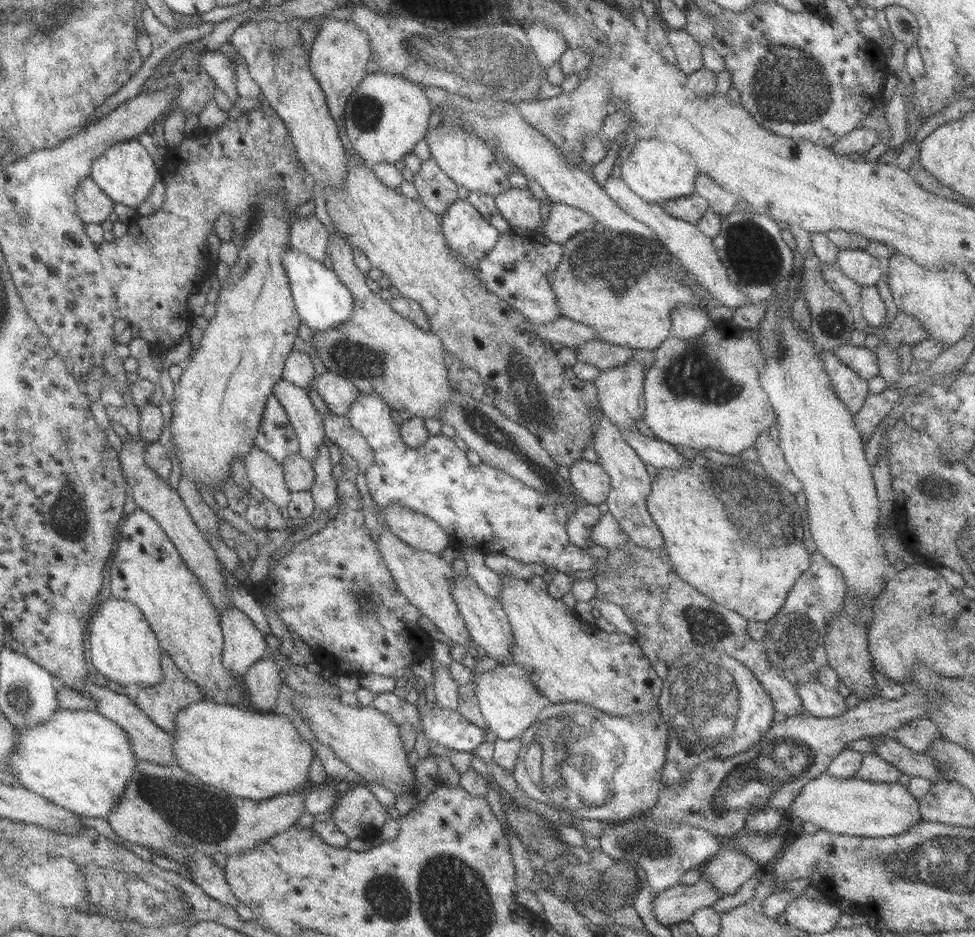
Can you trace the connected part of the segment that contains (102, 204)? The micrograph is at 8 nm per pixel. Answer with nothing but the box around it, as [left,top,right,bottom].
[75,176,115,224]

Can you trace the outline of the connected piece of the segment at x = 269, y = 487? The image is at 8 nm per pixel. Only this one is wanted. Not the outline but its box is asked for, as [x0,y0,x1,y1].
[244,444,292,508]

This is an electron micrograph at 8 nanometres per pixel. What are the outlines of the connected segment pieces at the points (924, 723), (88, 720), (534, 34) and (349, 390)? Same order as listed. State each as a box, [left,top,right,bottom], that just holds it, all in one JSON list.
[[887,718,944,753],[7,709,138,818],[525,23,568,70],[314,371,361,415]]

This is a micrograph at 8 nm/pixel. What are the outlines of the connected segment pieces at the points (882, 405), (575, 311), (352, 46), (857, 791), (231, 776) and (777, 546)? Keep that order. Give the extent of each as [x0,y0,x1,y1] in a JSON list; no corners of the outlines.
[[853,388,901,438],[547,228,704,350],[309,18,371,125],[785,772,923,838],[175,701,316,801],[647,448,813,623]]

